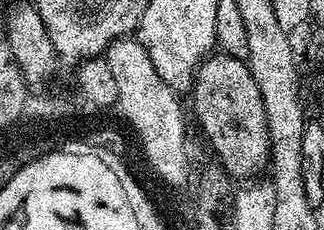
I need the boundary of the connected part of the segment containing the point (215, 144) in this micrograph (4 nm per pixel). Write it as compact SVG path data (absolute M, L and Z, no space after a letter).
M213 53L200 64L199 69L196 71L196 78L192 80L192 90L190 92L192 98L192 111L196 114L196 119L200 122L200 127L204 130L204 135L208 138L208 143L212 146L212 151L217 155L219 166L223 167L229 176L235 175L252 175L248 177L256 177L261 174L260 171L269 166L270 163L270 148L268 145L268 122L266 121L266 109L262 105L262 93L258 93L258 81L254 81L254 77L250 73L247 62L243 59L235 59L223 53Z

